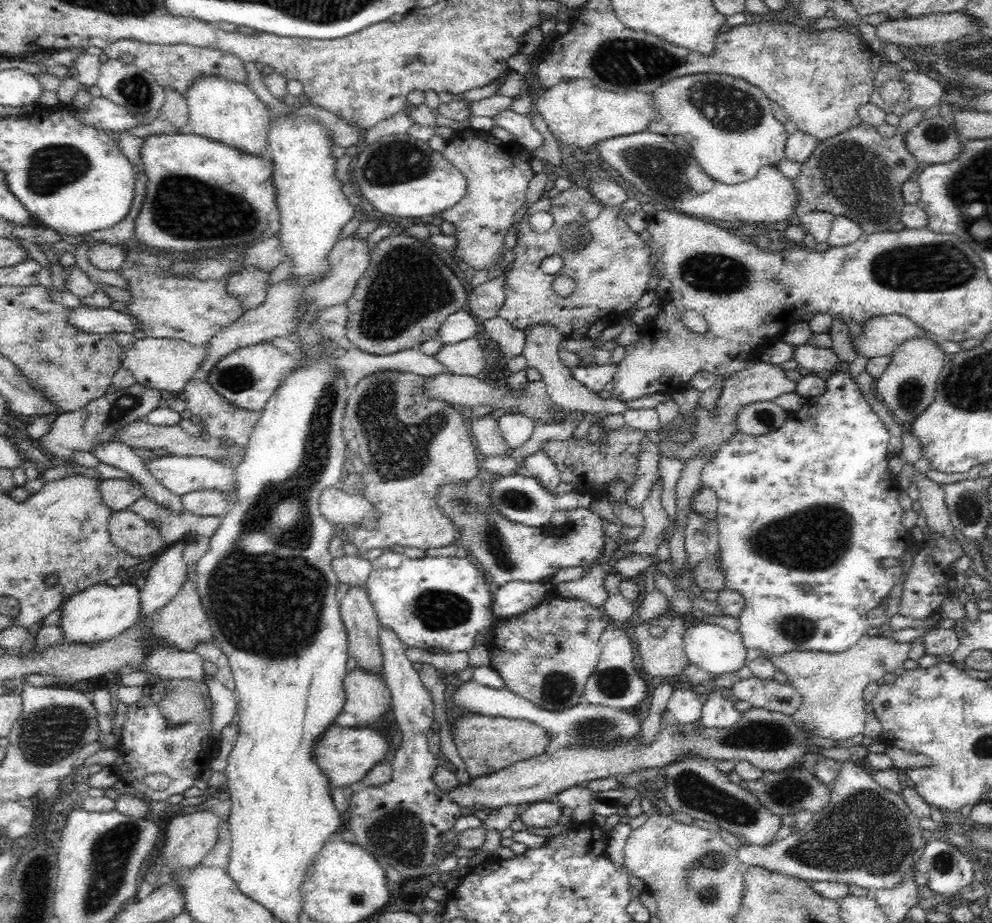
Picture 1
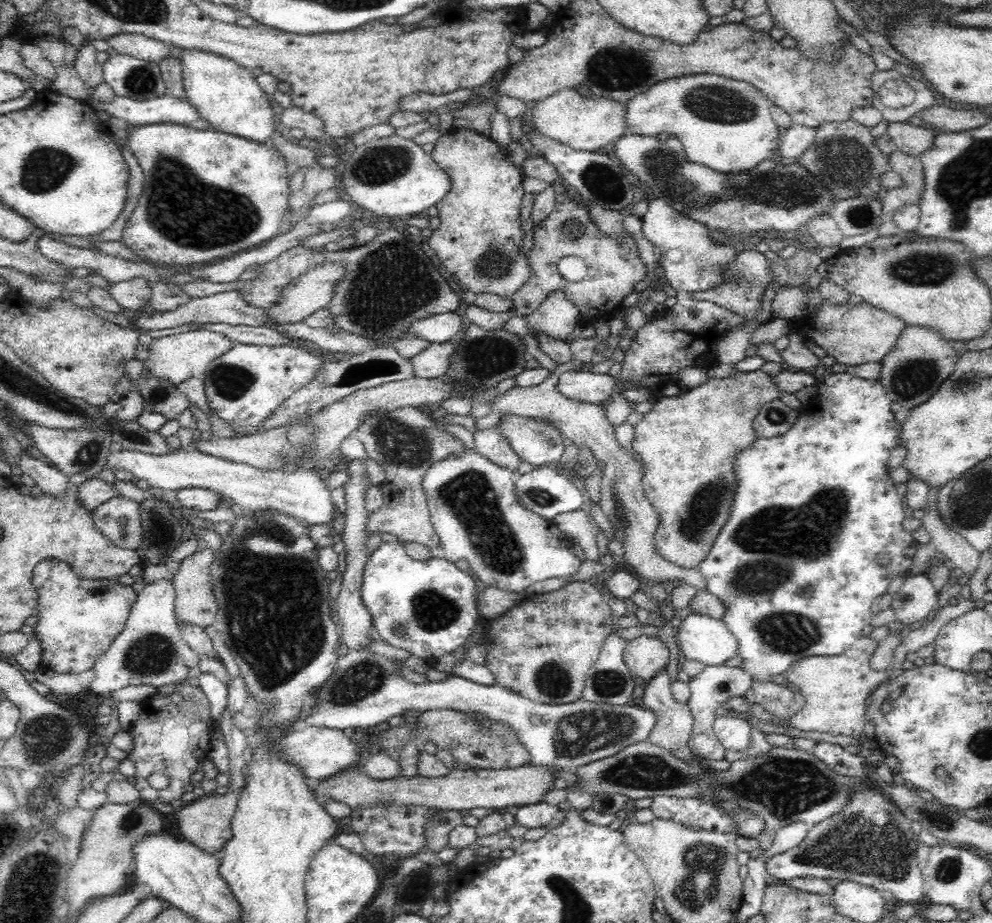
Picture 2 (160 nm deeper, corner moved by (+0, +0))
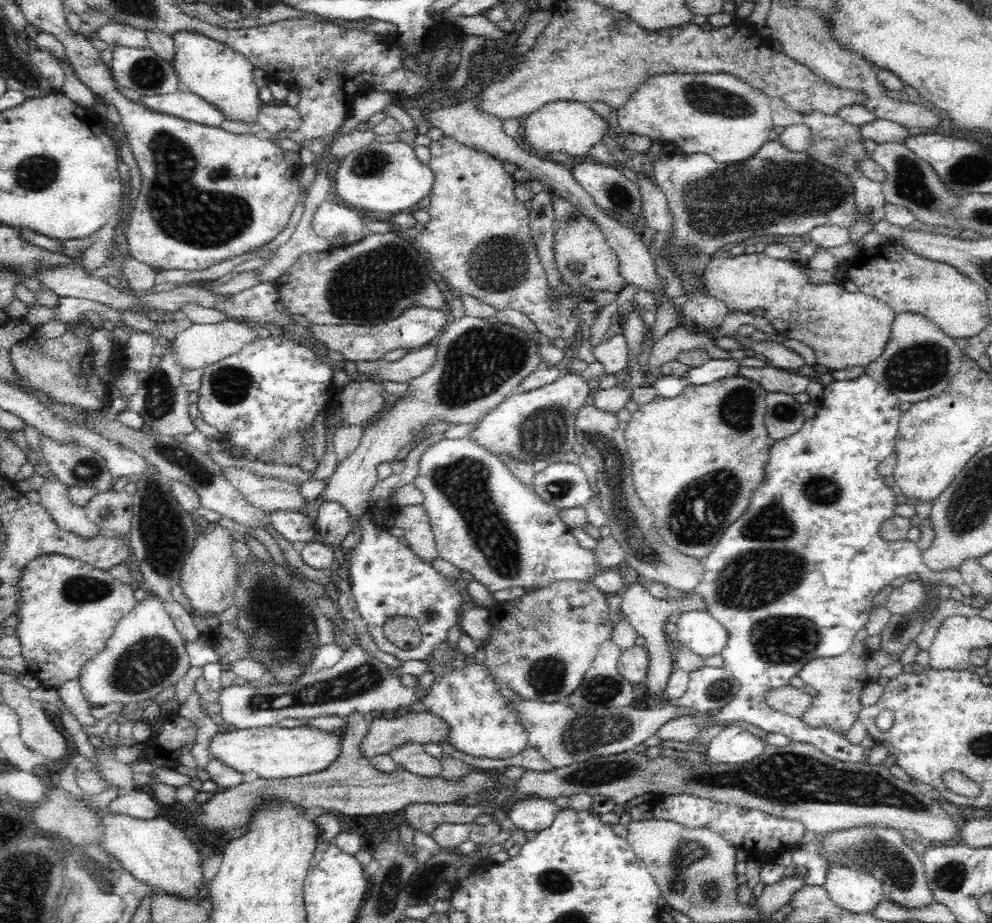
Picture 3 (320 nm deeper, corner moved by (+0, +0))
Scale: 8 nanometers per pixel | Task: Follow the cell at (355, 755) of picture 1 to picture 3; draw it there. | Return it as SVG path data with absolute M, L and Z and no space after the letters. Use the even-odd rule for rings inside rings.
M311 726L238 728L218 732L208 741L209 759L218 760L236 772L255 772L264 780L290 779L324 771L340 755L341 739Z

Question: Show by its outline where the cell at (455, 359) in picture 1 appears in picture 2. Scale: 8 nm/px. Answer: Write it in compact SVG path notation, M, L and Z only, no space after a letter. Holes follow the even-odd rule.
M451 342L432 343L417 356L409 359L412 376L416 378L441 378L449 367L449 357L453 356L454 346Z

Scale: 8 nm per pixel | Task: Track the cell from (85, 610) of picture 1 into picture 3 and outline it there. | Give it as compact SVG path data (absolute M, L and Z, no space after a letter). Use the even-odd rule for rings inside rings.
M62 554L36 556L23 570L18 580L18 600L14 610L12 634L18 637L20 655L26 660L26 674L36 678L44 688L58 688L68 680L79 678L80 668L98 654L112 636L118 621L136 606L134 591L108 571L99 570L80 560Z

